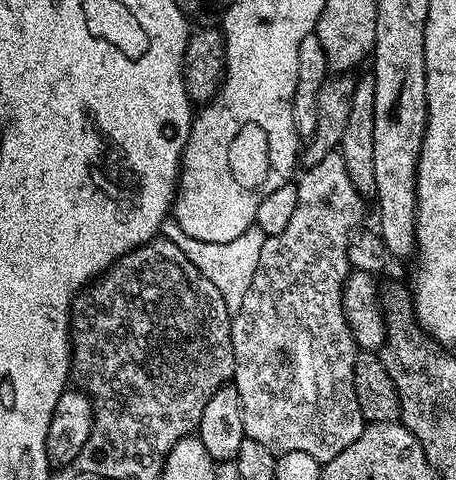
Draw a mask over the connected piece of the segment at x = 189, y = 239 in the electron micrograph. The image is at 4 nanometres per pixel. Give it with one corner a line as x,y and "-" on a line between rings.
168,217
162,223
160,233
163,238
172,241
200,269
200,273
212,281
212,285
216,289
219,289
228,311
232,315
238,312
240,305
243,304
245,294
248,293
249,286
252,285
256,267
259,265
260,250
263,249
263,243
266,240
263,231
255,225
243,228
238,234
227,239
211,239
184,232
184,229
181,229
173,218

